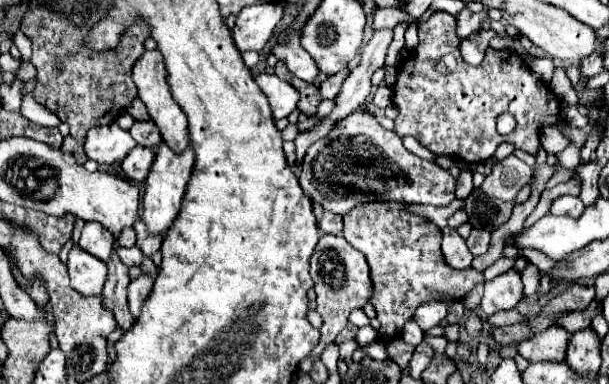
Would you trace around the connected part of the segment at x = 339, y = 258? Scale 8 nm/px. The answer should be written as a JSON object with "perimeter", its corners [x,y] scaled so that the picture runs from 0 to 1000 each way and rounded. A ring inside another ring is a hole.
{"perimeter":[[[532,612],[525,617],[516,664],[509,674],[509,716],[516,732],[519,758],[519,810],[529,820],[529,878],[522,904],[509,919],[509,930],[522,930],[539,893],[552,883],[552,872],[568,852],[571,820],[578,805],[594,805],[608,768],[611,768],[611,732],[608,732],[608,695],[601,685],[601,669],[585,654],[565,617],[552,612]]]}

